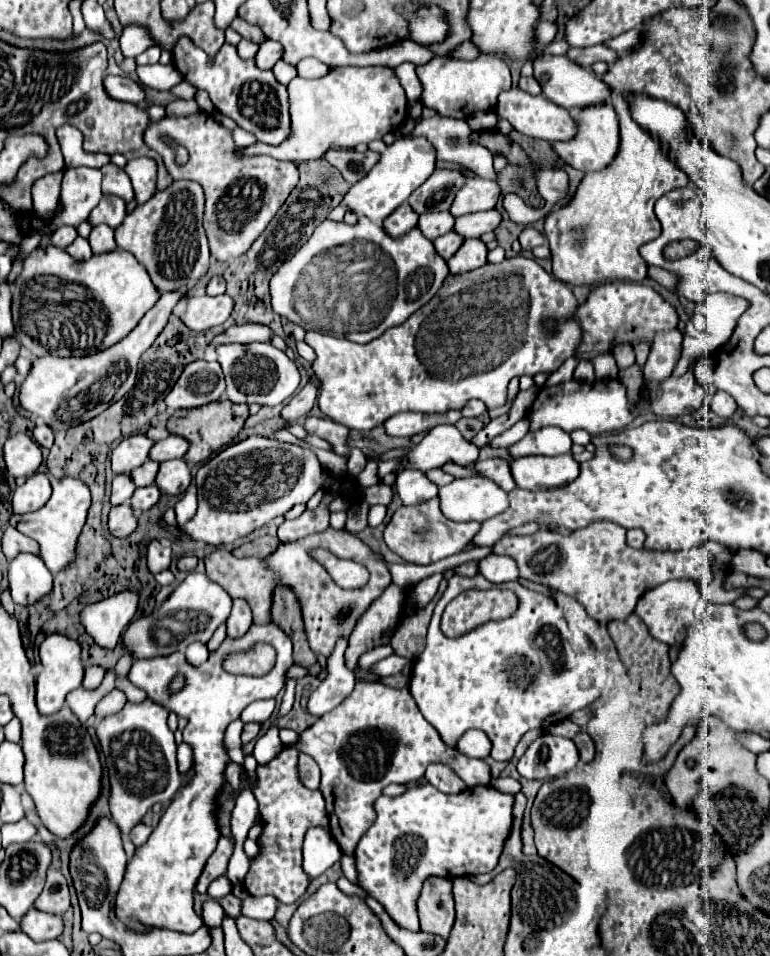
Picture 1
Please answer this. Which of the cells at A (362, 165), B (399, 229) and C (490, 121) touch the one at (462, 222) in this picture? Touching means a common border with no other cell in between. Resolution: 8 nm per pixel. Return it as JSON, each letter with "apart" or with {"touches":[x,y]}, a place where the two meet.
{"A":"apart","B":"apart","C":"apart"}

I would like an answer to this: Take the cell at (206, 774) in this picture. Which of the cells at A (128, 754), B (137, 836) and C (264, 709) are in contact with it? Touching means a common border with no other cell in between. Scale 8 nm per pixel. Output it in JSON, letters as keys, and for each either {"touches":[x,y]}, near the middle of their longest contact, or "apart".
{"A":{"touches":[159,703]},"B":{"touches":[147,839]},"C":{"touches":[255,701]}}

